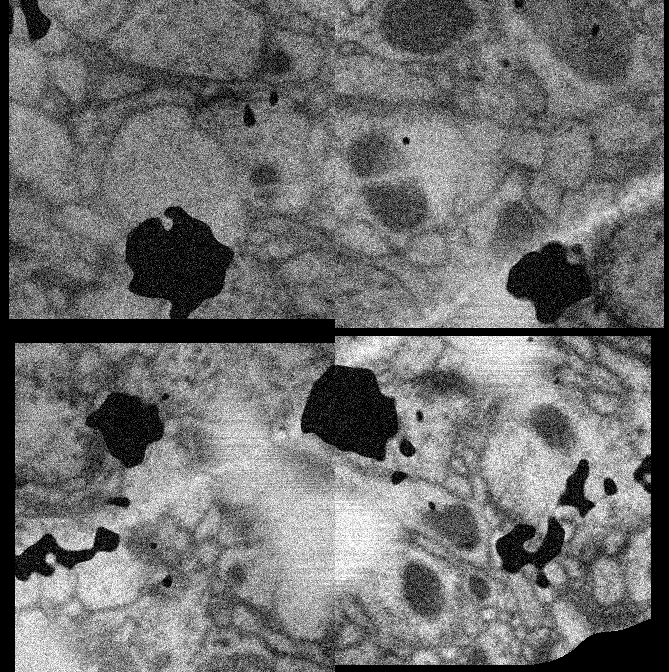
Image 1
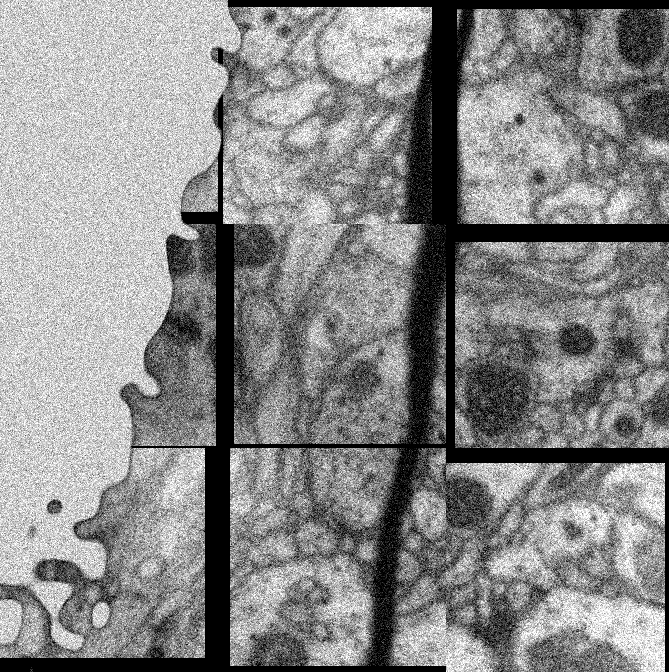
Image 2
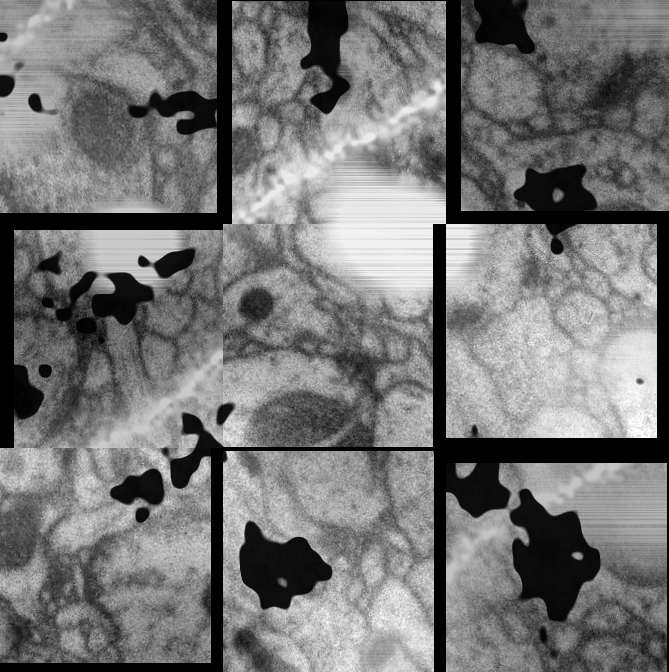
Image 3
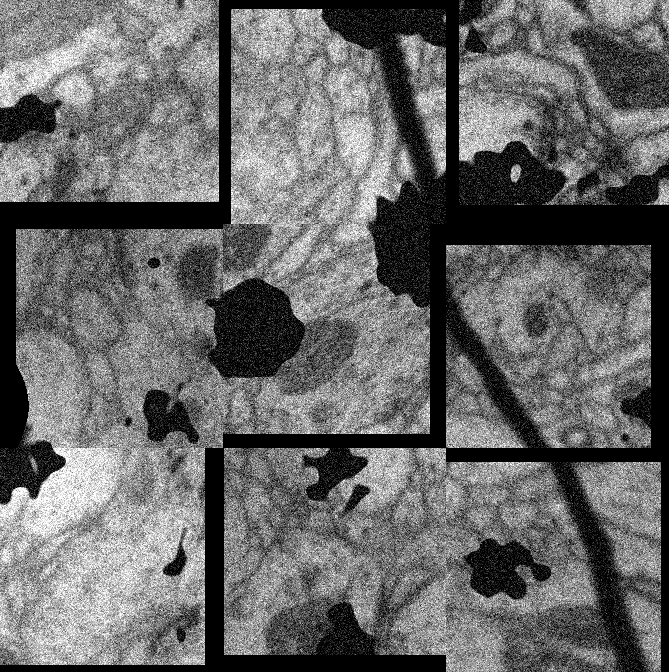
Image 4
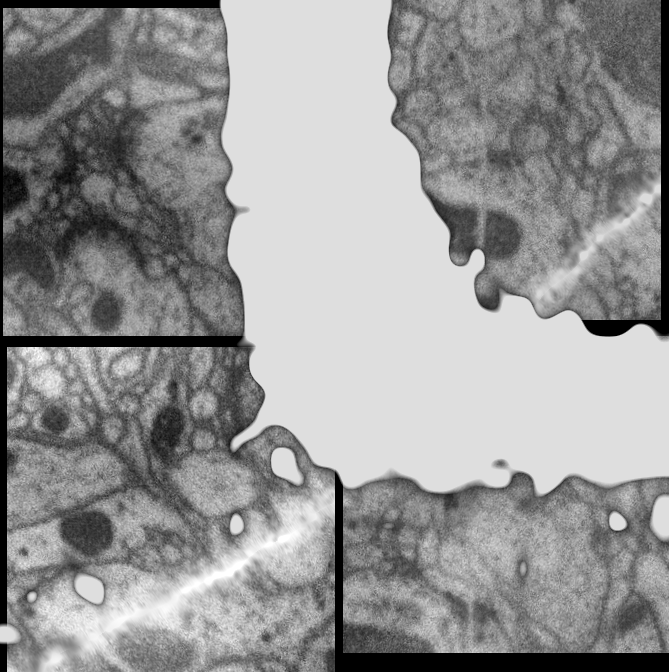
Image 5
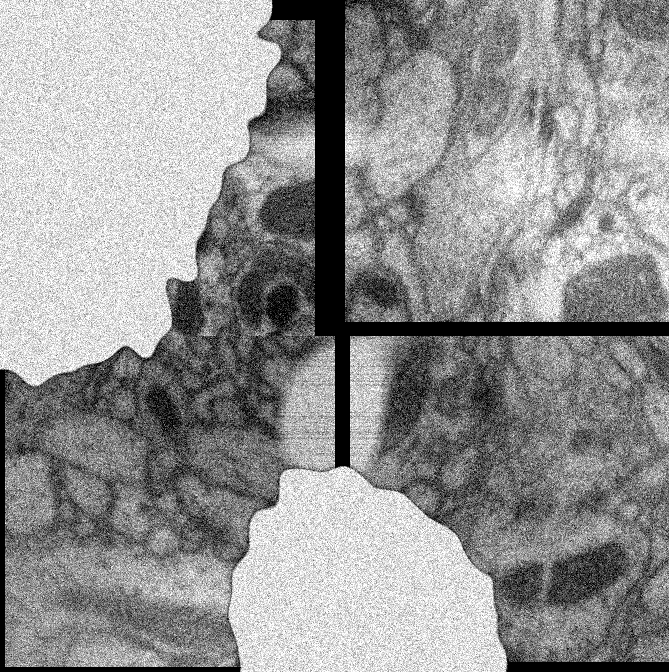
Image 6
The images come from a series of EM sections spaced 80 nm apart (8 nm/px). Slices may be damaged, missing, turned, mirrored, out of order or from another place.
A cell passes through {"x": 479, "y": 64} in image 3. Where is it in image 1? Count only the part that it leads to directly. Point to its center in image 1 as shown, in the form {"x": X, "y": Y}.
{"x": 158, "y": 479}

